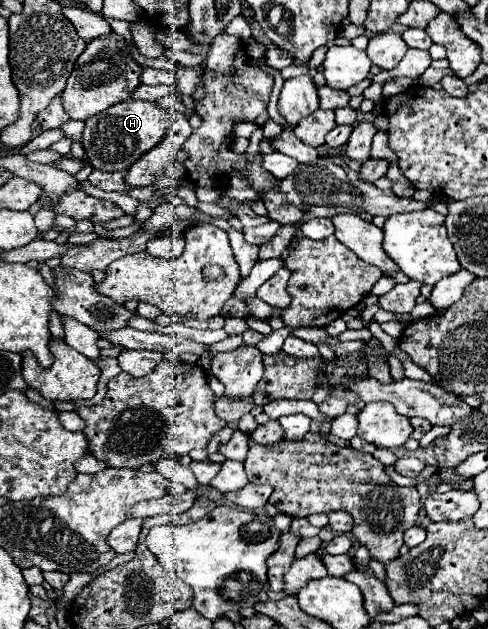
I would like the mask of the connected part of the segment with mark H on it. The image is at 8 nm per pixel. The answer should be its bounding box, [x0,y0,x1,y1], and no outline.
[82,99,170,171]

